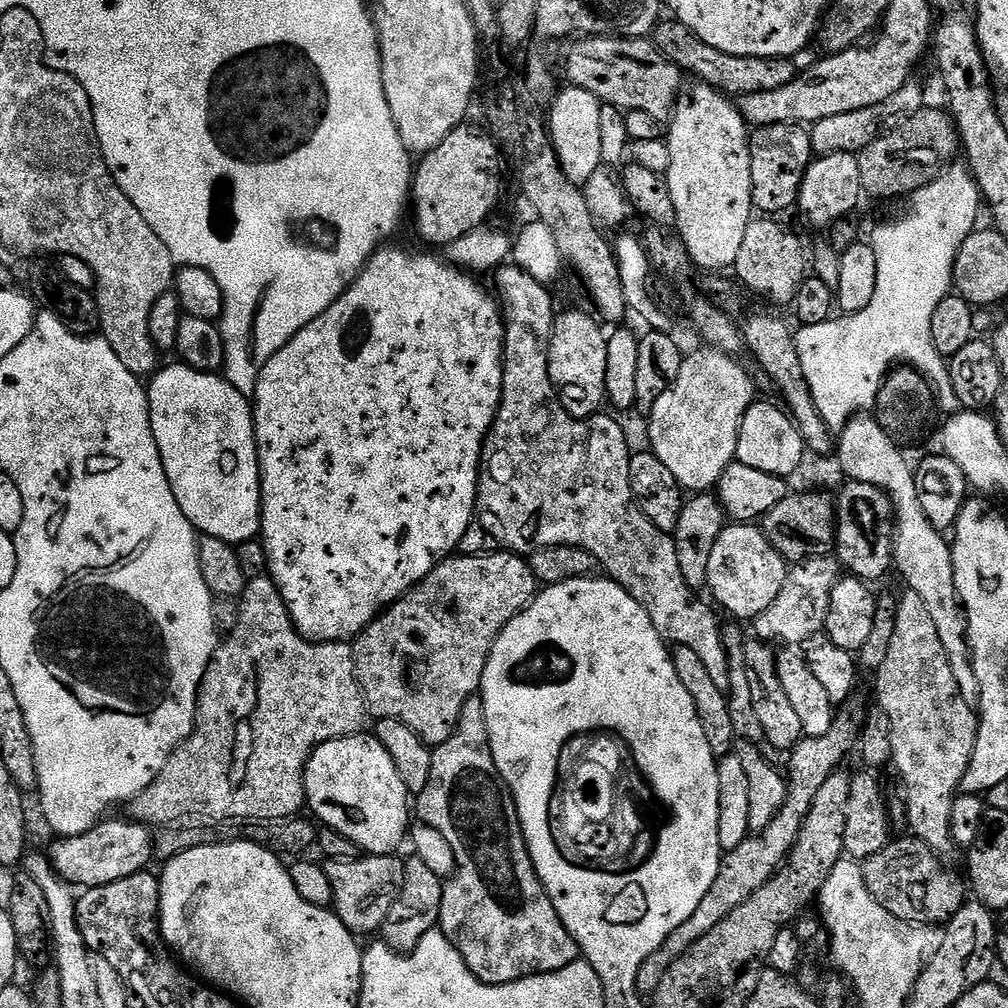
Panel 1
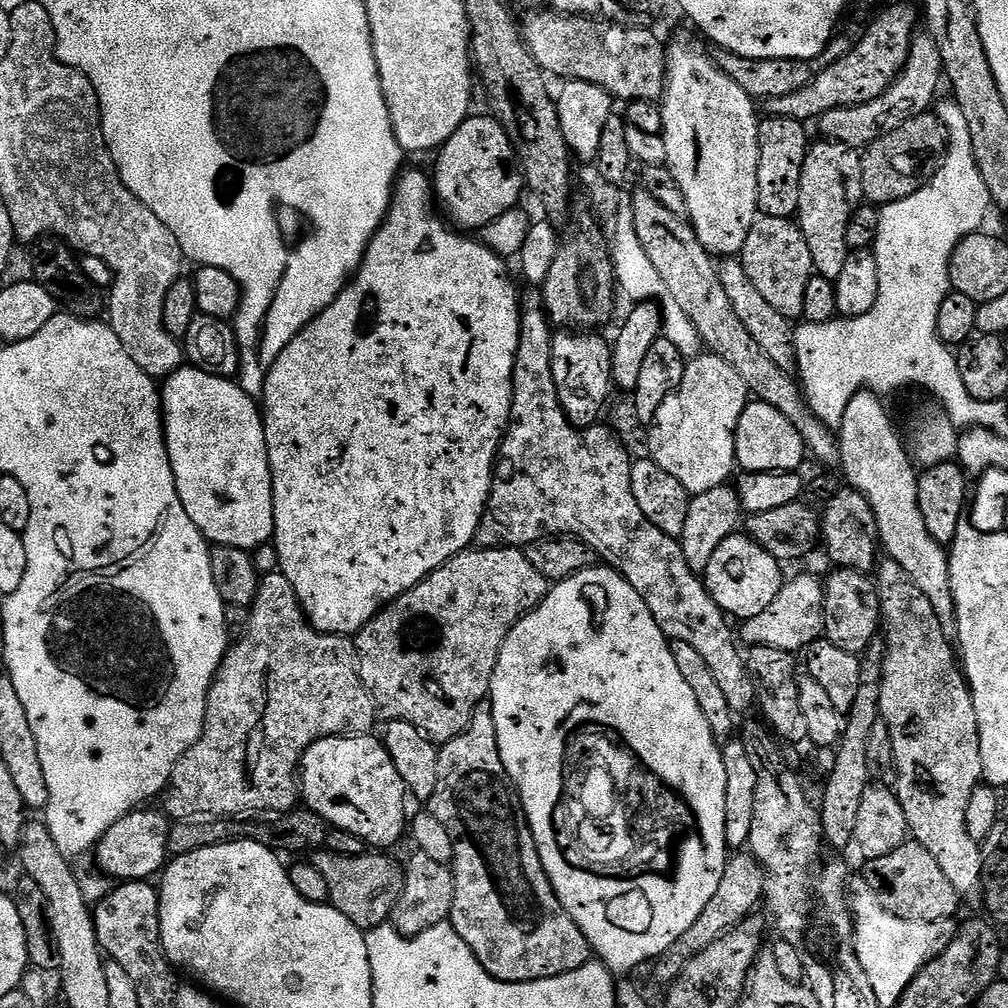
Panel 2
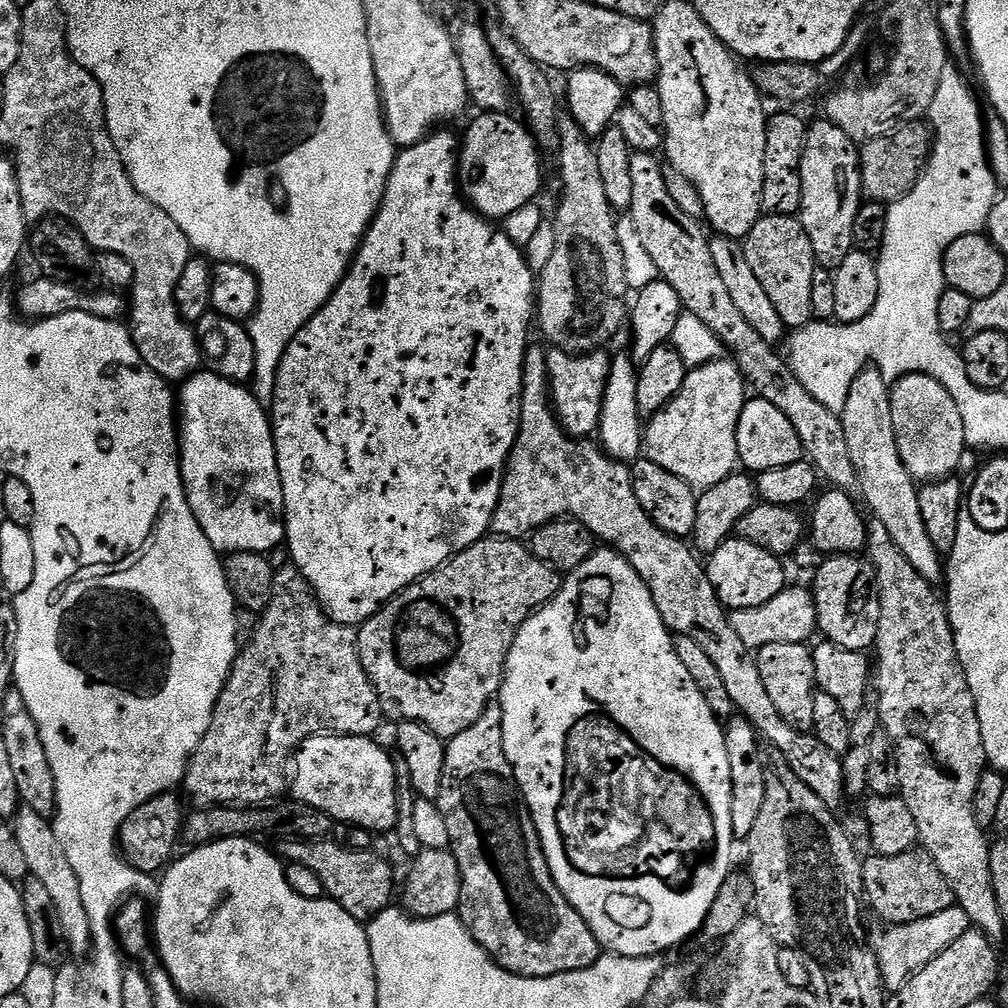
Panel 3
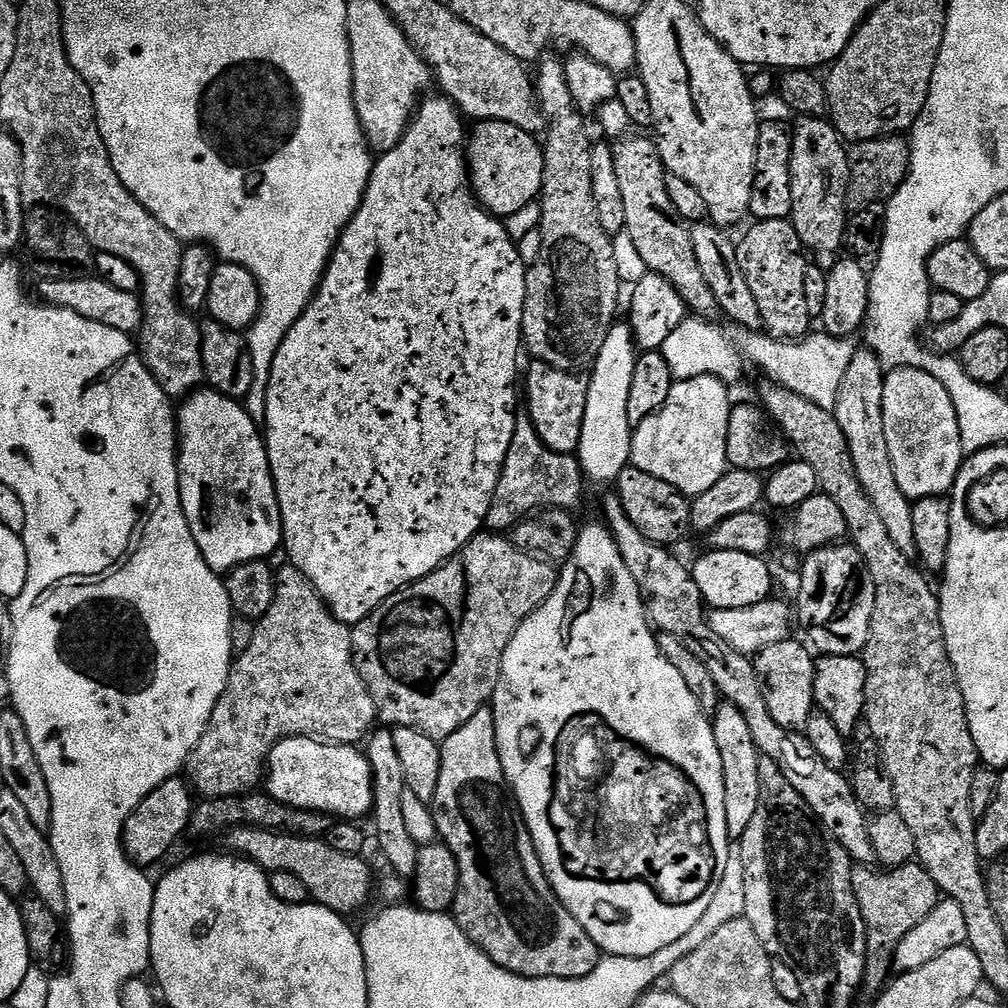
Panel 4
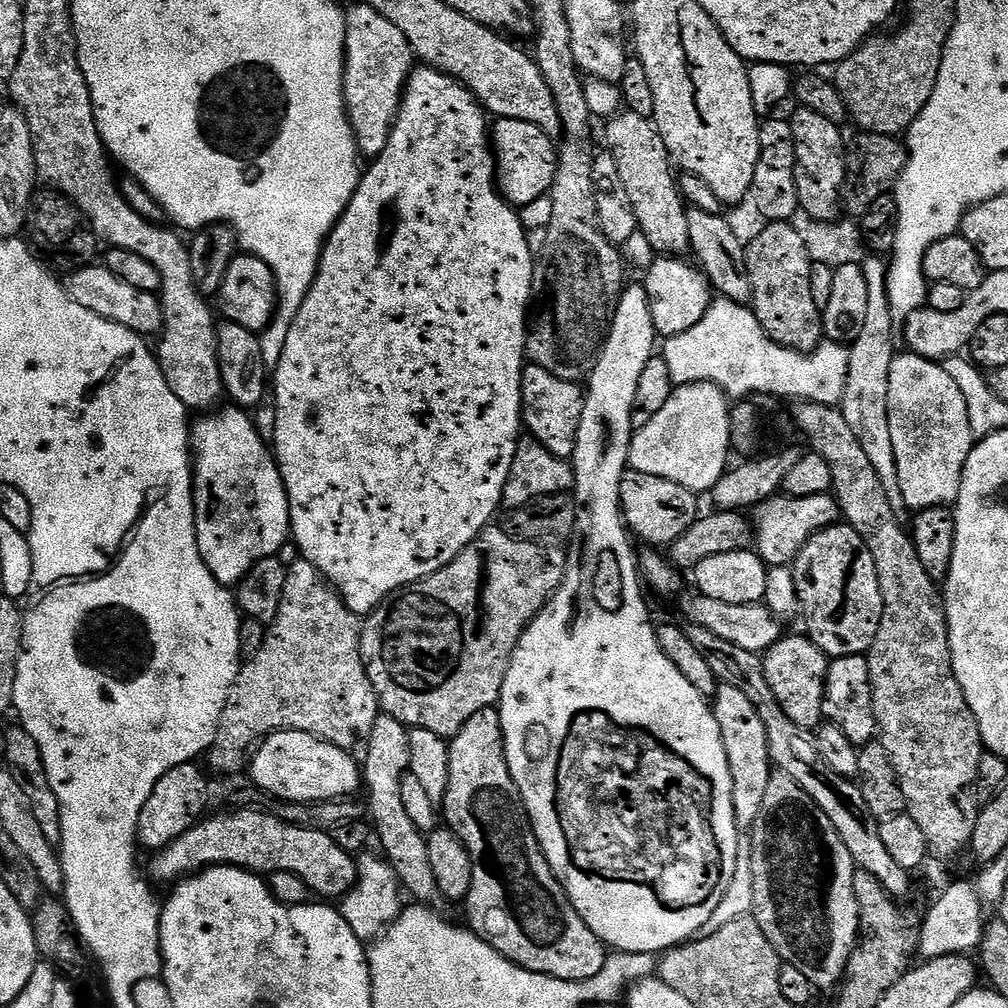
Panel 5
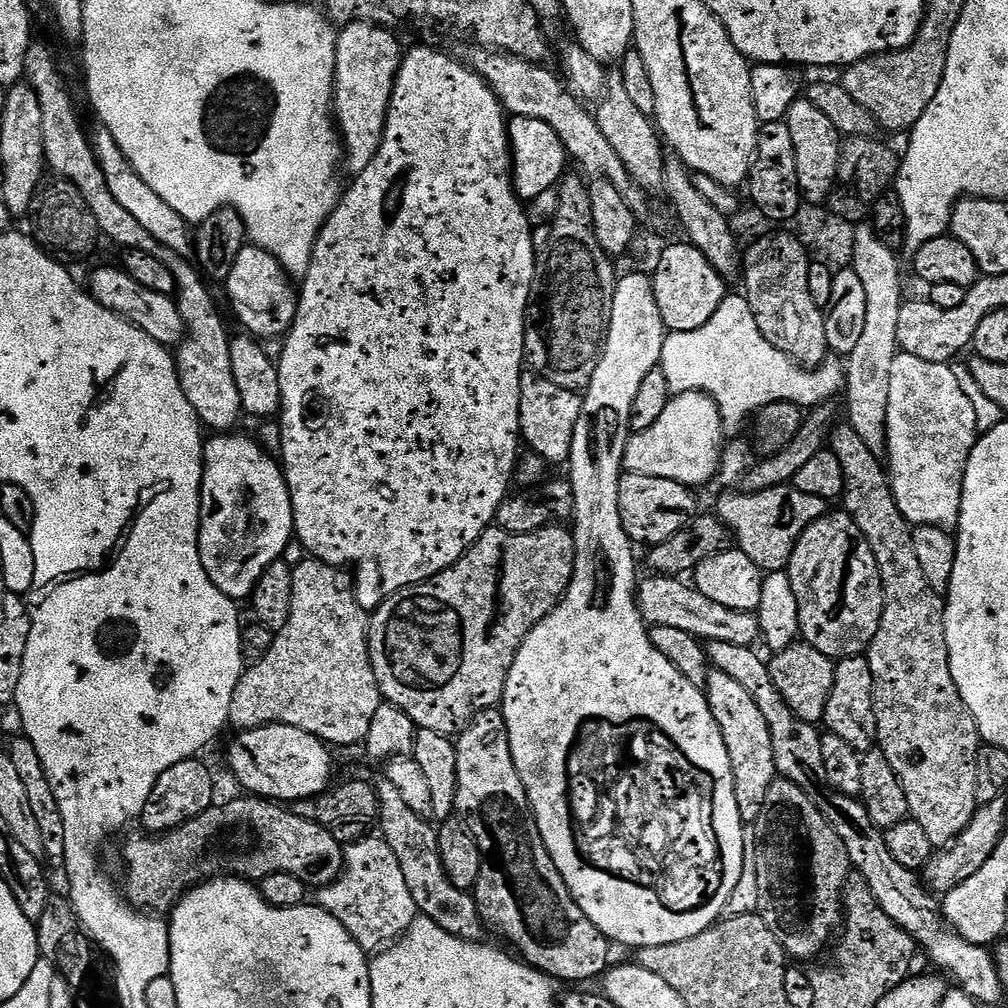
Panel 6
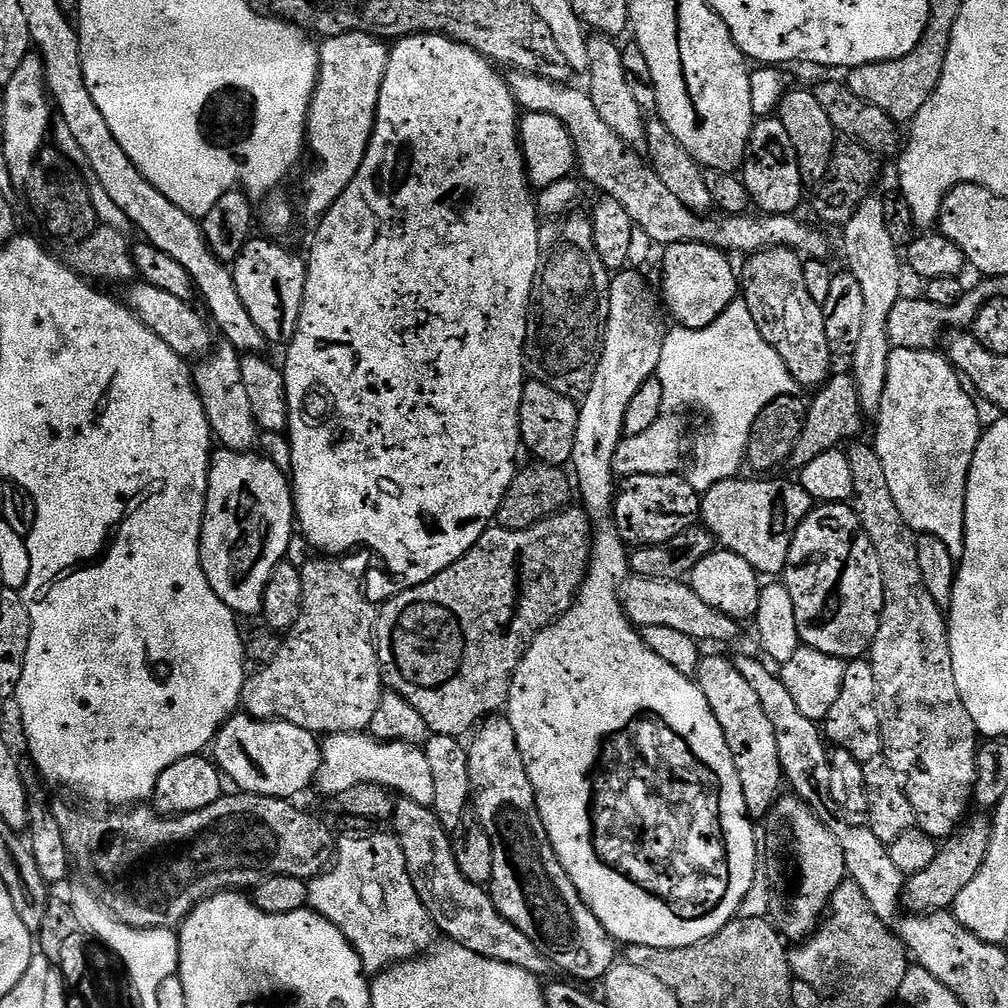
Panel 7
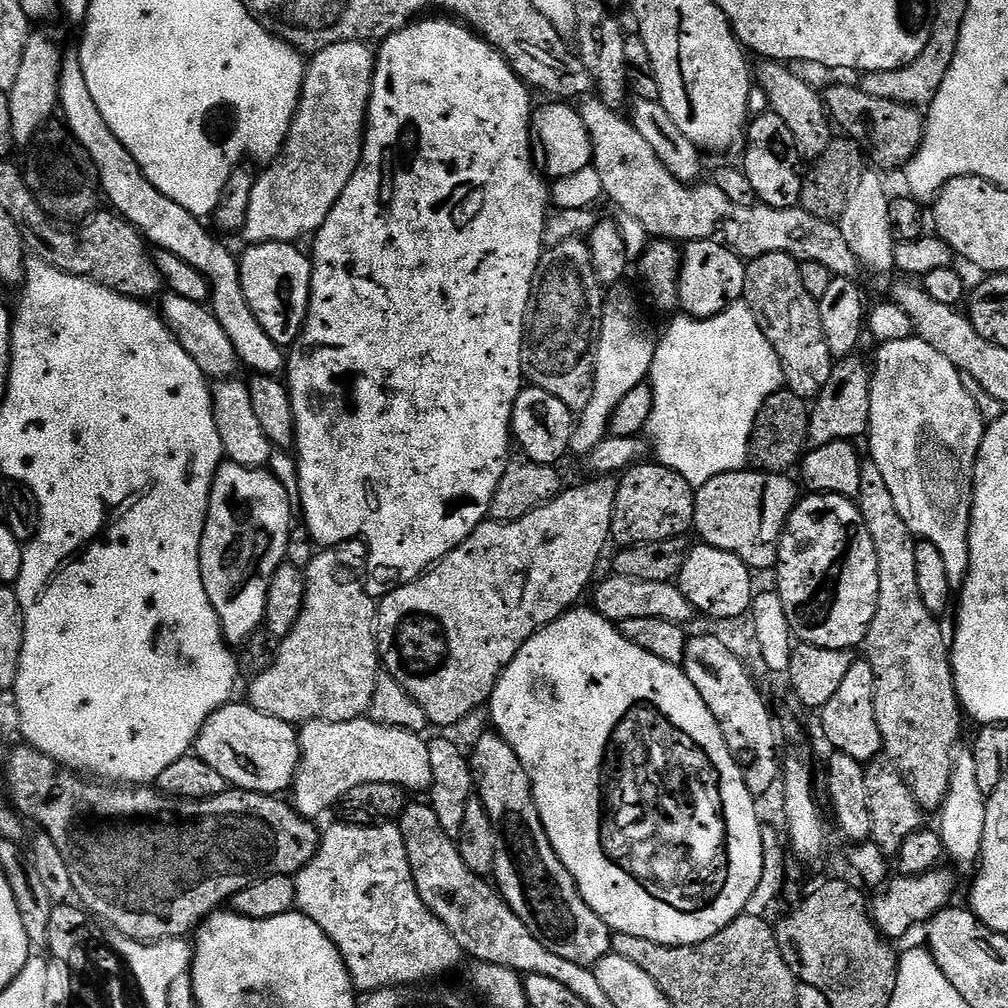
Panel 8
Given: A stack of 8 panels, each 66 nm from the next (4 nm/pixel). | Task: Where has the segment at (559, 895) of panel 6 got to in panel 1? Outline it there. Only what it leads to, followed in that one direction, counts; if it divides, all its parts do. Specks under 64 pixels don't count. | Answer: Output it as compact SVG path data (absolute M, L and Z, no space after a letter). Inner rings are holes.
M479 695L471 696L466 702L456 733L446 742L432 748L430 782L426 782L426 790L415 797L414 812L420 824L430 825L452 843L458 857L458 871L444 886L439 927L459 949L468 968L477 978L484 984L513 984L527 976L557 972L581 959L582 953L576 939L562 922L532 864L516 800L494 762L492 744L488 740L484 701ZM506 828L512 828L512 862L506 862L508 858L504 856L504 850L498 850L498 854L492 856L492 846L504 846L508 838Z

